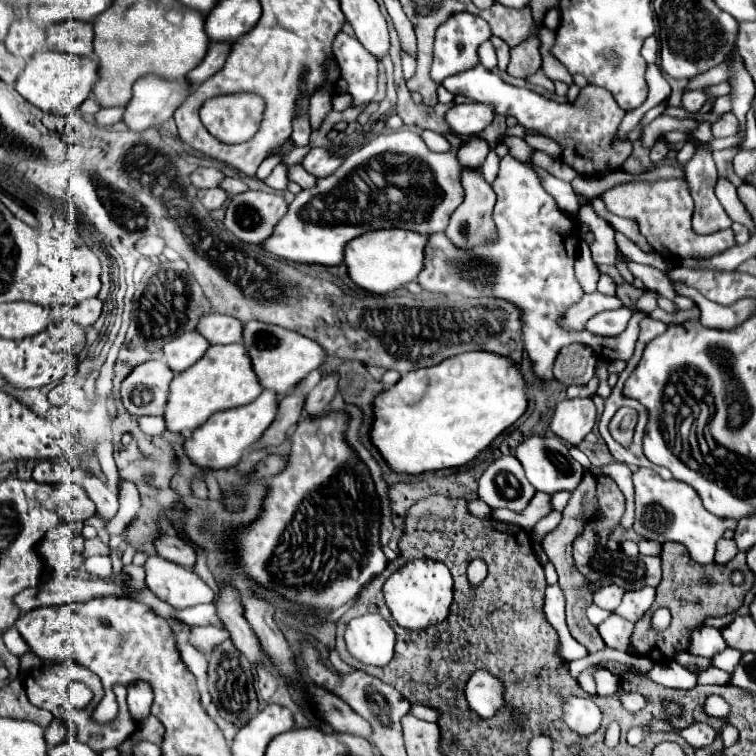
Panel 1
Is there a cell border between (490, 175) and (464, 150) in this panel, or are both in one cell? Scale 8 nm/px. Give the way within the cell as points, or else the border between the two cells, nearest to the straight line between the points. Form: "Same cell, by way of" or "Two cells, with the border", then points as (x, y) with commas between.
Two cells, with the border (480, 169), (483, 162), (487, 158), (487, 155), (491, 152), (492, 149)

